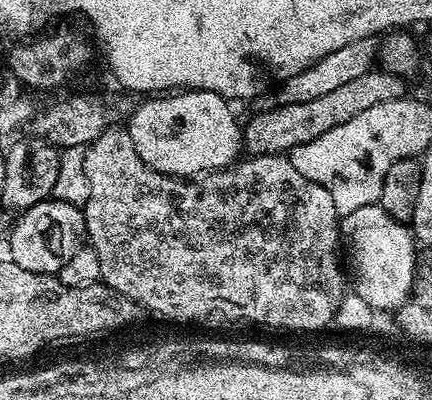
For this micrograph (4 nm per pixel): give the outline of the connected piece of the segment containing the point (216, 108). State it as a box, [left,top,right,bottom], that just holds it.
[127,90,243,179]

